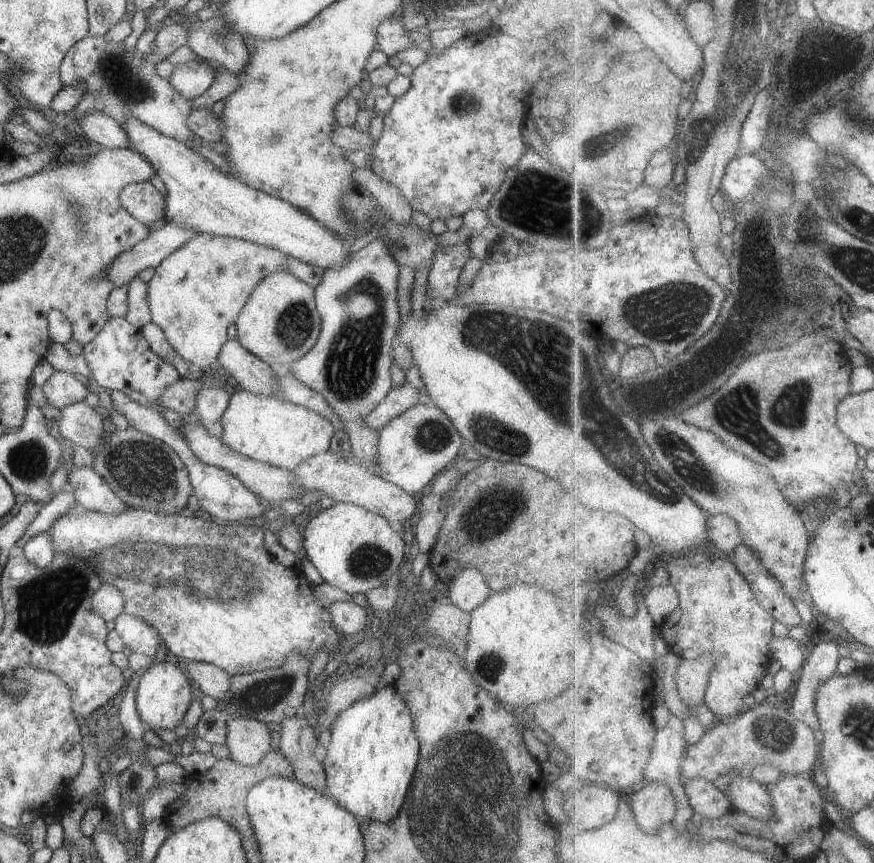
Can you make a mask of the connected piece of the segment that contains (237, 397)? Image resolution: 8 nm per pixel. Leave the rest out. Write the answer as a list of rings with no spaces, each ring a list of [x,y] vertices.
[[[246,391],[231,394],[228,406],[221,416],[221,442],[237,455],[277,467],[293,470],[307,458],[326,452],[336,432],[325,416],[282,399],[259,396]]]

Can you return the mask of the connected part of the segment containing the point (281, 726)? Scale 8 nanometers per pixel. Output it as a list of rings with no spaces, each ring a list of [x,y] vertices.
[[[300,714],[282,719],[277,725],[277,729],[281,734],[278,752],[291,764],[293,775],[299,784],[305,784],[309,788],[313,788],[315,792],[327,796],[325,789],[325,776],[322,764],[318,762],[313,755],[313,750],[317,743],[317,732],[311,728],[307,720]]]

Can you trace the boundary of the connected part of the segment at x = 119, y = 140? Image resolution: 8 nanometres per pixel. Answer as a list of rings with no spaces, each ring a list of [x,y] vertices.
[[[94,110],[91,114],[81,116],[81,120],[77,122],[81,130],[85,132],[87,141],[100,144],[104,149],[129,149],[125,130],[103,112]]]

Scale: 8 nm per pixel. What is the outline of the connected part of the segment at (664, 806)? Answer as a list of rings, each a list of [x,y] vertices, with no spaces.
[[[648,782],[638,787],[636,790],[631,792],[631,808],[633,808],[633,814],[637,816],[636,820],[641,824],[641,830],[645,834],[655,834],[661,826],[665,824],[671,824],[675,820],[675,810],[677,810],[677,802],[675,802],[675,796],[673,792],[669,790],[667,784],[661,782]]]

